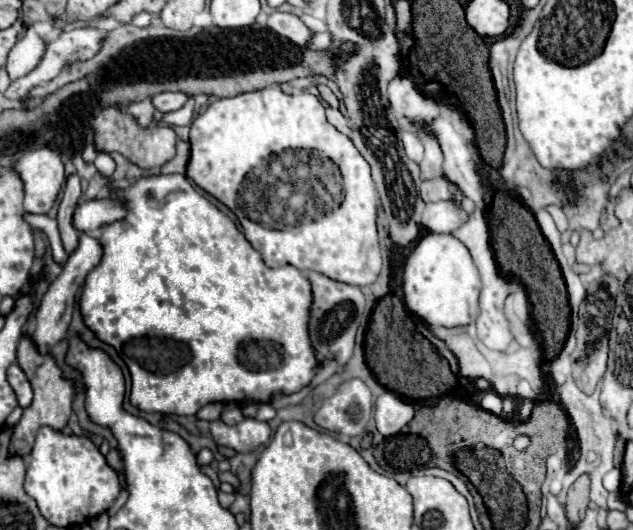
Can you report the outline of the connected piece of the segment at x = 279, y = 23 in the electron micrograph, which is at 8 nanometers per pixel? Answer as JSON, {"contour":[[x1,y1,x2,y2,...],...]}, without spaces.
{"contour":[[275,12,269,16,269,28,273,32,277,32,279,36,287,38,289,42,307,48,307,44,313,38,313,32,293,14,283,14,283,12]]}

